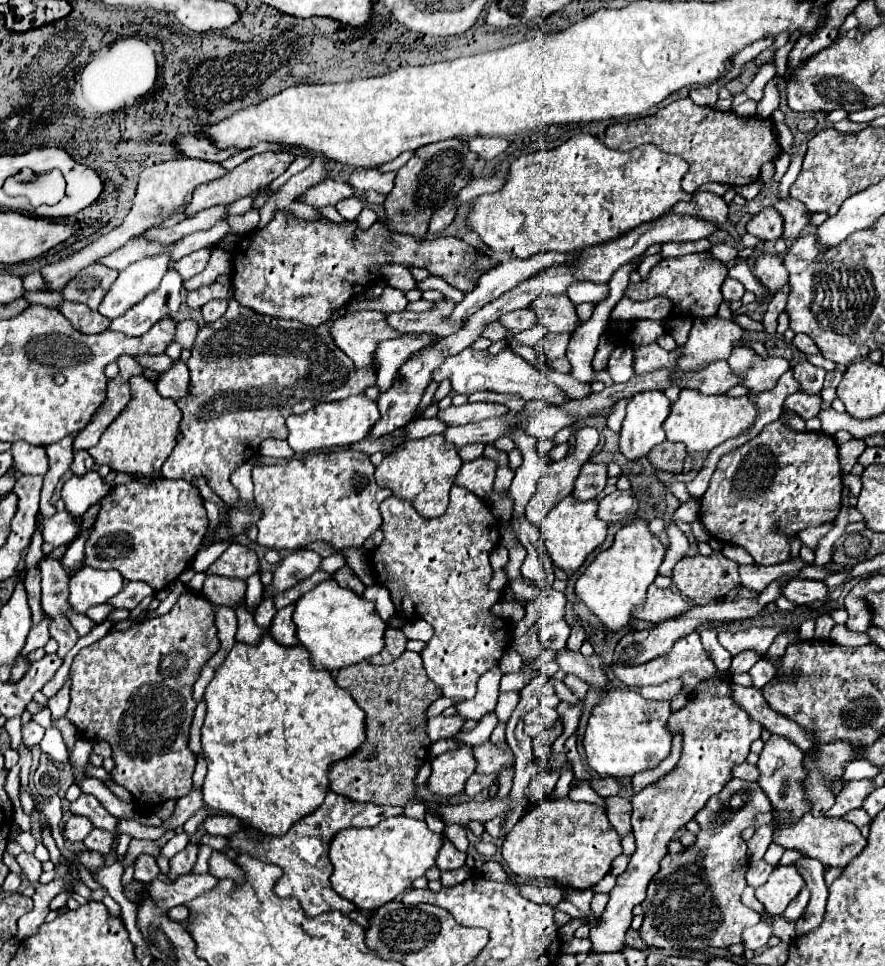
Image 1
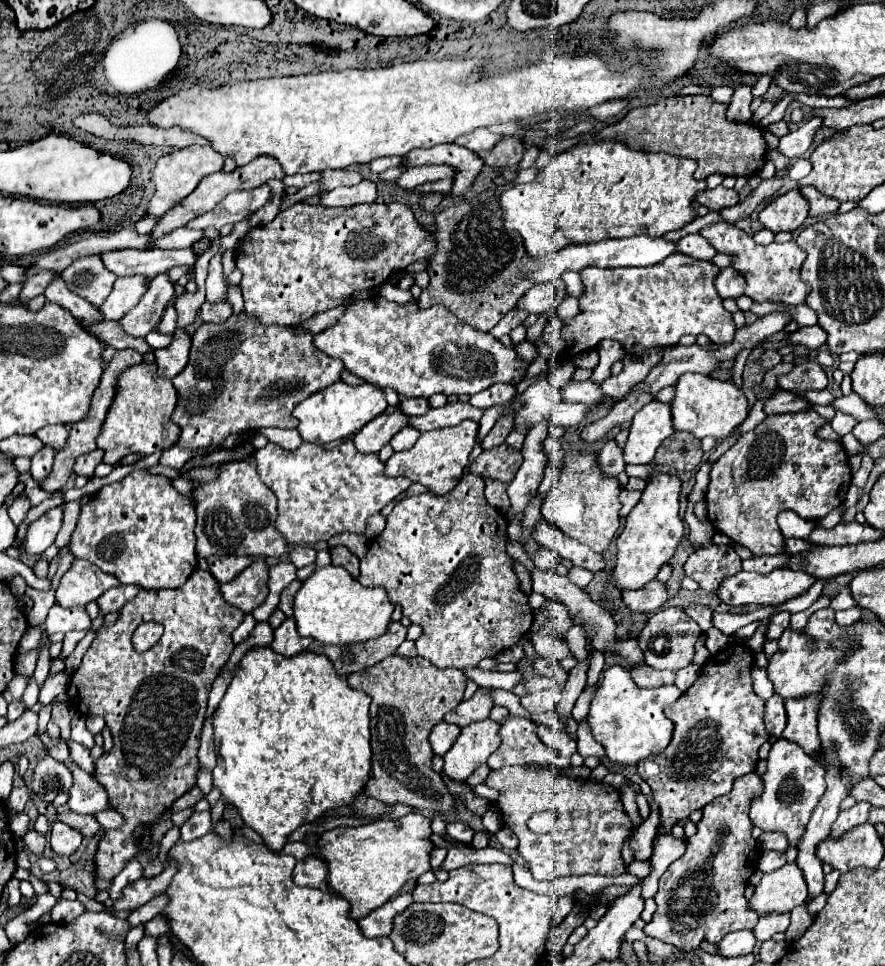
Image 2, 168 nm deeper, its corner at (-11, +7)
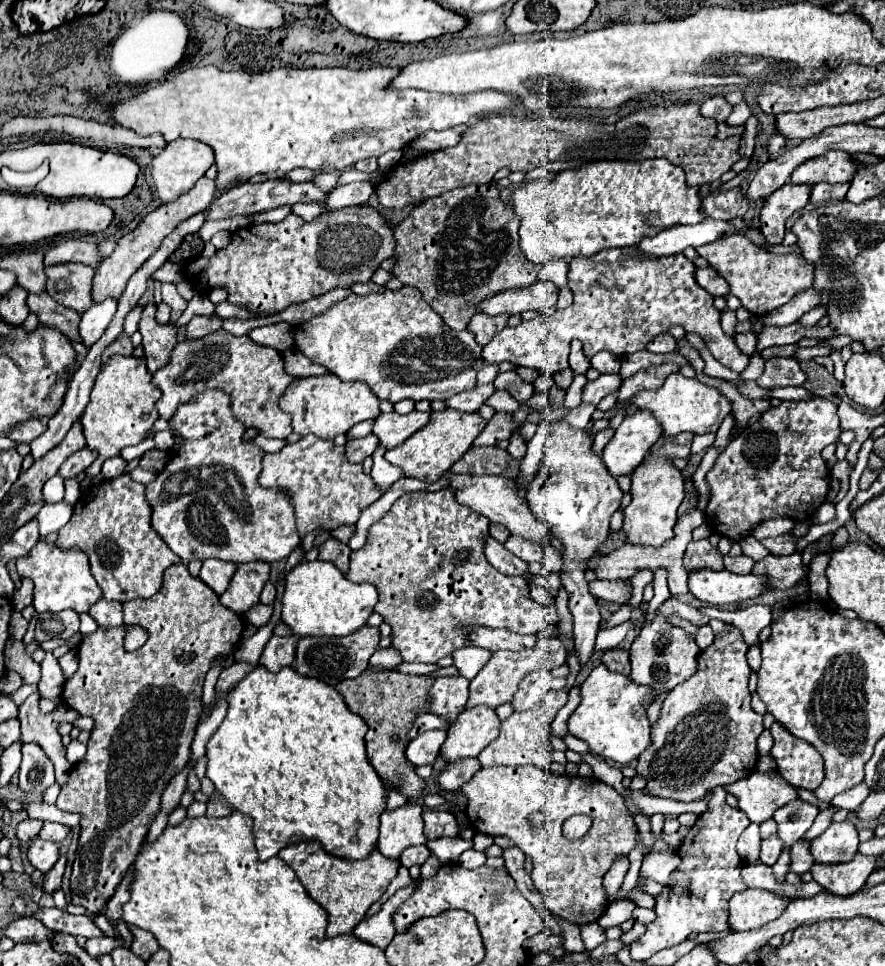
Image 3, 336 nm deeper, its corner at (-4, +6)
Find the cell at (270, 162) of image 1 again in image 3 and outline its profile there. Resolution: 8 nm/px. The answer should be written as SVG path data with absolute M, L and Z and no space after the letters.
M202 177L188 193L180 195L176 201L168 203L168 205L160 205L156 211L148 213L142 223L128 235L124 235L120 241L118 241L118 247L114 249L114 253L102 261L102 265L96 267L96 273L94 273L94 287L92 287L92 297L94 301L102 301L106 297L120 297L122 291L124 291L124 285L128 283L128 279L142 267L142 263L160 247L162 239L178 225L182 223L184 219L196 215L196 213L202 213L210 207L210 203L214 201L214 195L216 195L216 181L208 179L208 177Z

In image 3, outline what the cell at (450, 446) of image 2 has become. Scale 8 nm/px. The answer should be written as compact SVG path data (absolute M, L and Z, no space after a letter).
M446 409L446 411L432 411L432 421L416 431L408 441L392 447L384 459L404 471L406 477L414 477L426 483L436 483L450 467L462 457L464 451L470 449L472 441L484 431L486 421L478 413L462 413L456 409Z

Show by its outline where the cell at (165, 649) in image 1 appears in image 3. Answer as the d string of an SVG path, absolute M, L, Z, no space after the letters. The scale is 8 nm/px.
M184 563L172 565L164 571L162 589L156 595L148 599L138 597L136 601L126 601L122 613L124 625L142 625L148 629L150 637L146 645L128 653L122 645L124 627L98 627L94 633L82 639L78 647L80 667L62 687L62 703L96 721L88 741L88 753L72 767L70 779L56 801L56 807L62 811L74 811L82 815L82 833L72 867L70 889L72 903L86 907L92 915L98 913L114 895L114 889L140 853L148 827L160 809L162 791L168 787L170 779L190 763L190 745L196 731L196 721L202 711L204 675L218 655L228 657L226 667L232 663L232 651L238 645L244 629L242 617L224 607L218 601L218 595L208 589L208 585L188 573Z

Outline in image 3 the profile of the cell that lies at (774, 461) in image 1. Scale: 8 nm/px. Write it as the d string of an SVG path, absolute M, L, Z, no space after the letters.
M814 397L810 401L784 401L780 407L768 409L754 425L746 427L728 443L728 447L718 455L714 467L706 473L706 483L710 487L706 525L720 537L740 541L750 537L752 531L766 519L790 517L794 521L806 521L828 497L832 475L822 457L822 449L836 443L838 437L840 425L836 405L828 399Z

